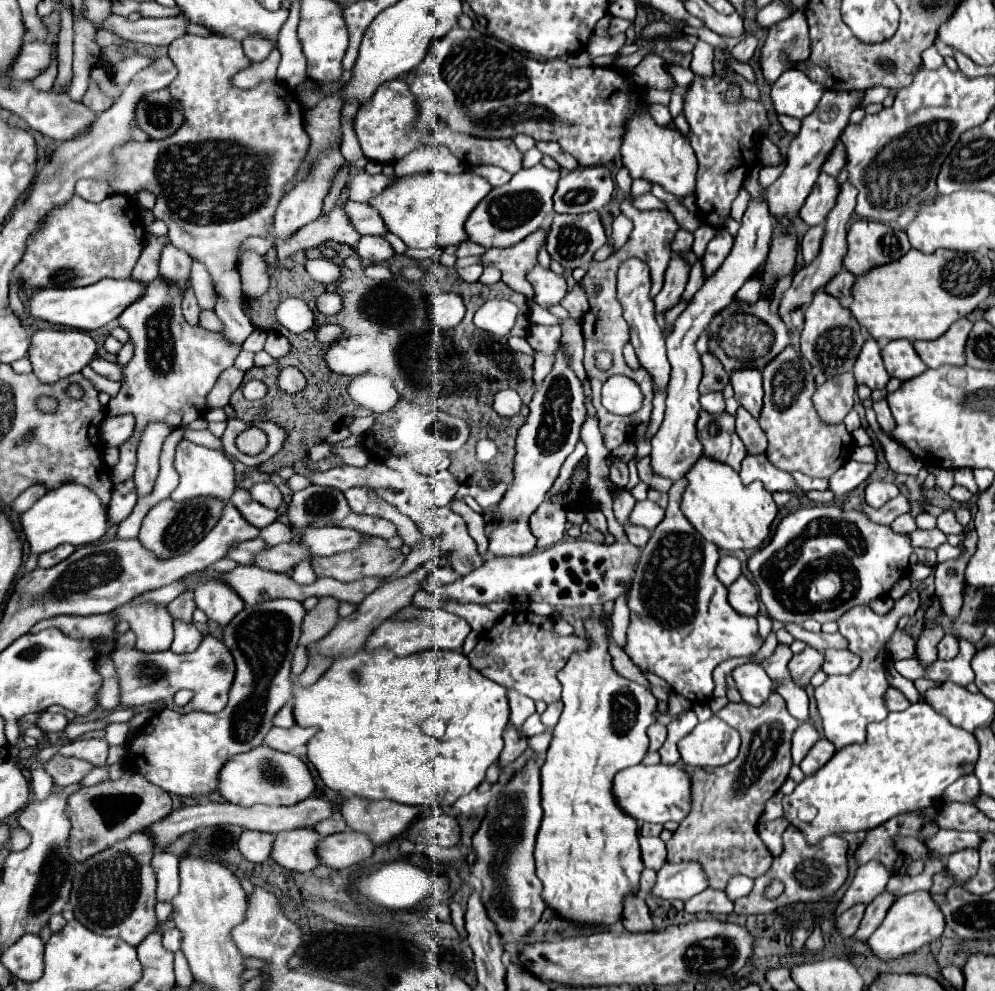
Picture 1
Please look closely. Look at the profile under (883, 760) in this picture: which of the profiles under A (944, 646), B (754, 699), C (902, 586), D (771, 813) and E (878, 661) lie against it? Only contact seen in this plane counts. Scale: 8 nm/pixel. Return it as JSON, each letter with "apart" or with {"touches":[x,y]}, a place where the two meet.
{"A":"apart","B":"apart","C":"apart","D":{"touches":[782,806]},"E":{"touches":[865,733]}}

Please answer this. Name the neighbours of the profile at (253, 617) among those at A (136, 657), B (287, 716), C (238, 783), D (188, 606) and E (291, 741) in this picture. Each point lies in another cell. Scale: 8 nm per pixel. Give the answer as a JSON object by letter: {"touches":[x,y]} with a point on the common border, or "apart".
{"A":{"touches":[229,689]},"B":{"touches":[278,711]},"C":{"touches":[231,757]},"D":"apart","E":{"touches":[267,733]}}

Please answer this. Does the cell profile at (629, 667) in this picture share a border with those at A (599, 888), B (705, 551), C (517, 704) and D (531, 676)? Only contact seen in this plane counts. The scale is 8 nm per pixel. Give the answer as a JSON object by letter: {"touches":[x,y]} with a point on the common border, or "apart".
{"A":{"touches":[617,671]},"B":{"touches":[632,660]},"C":"apart","D":"apart"}

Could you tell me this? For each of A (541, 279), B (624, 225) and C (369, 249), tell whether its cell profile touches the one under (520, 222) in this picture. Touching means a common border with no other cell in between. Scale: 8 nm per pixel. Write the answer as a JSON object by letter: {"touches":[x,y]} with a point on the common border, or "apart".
{"A":"apart","B":"apart","C":"apart"}

